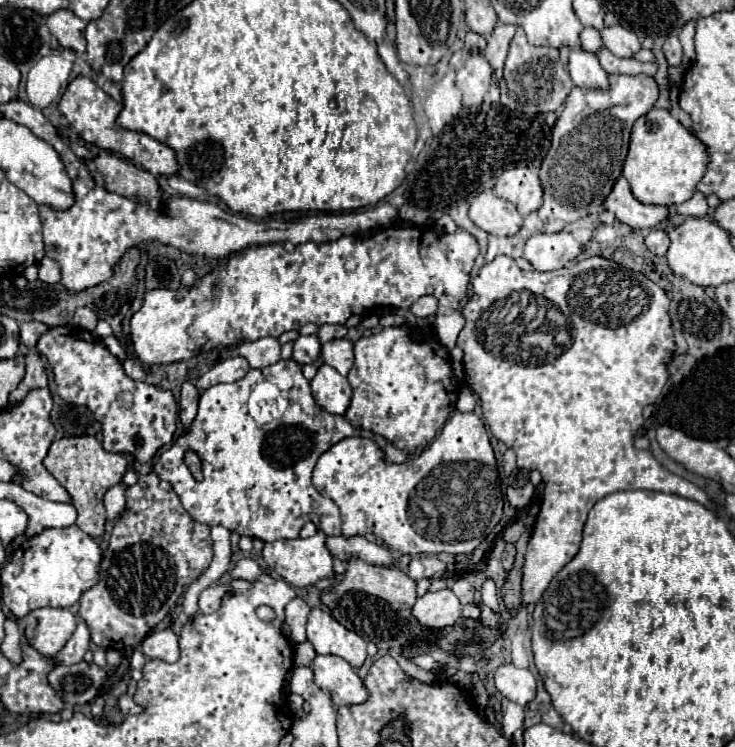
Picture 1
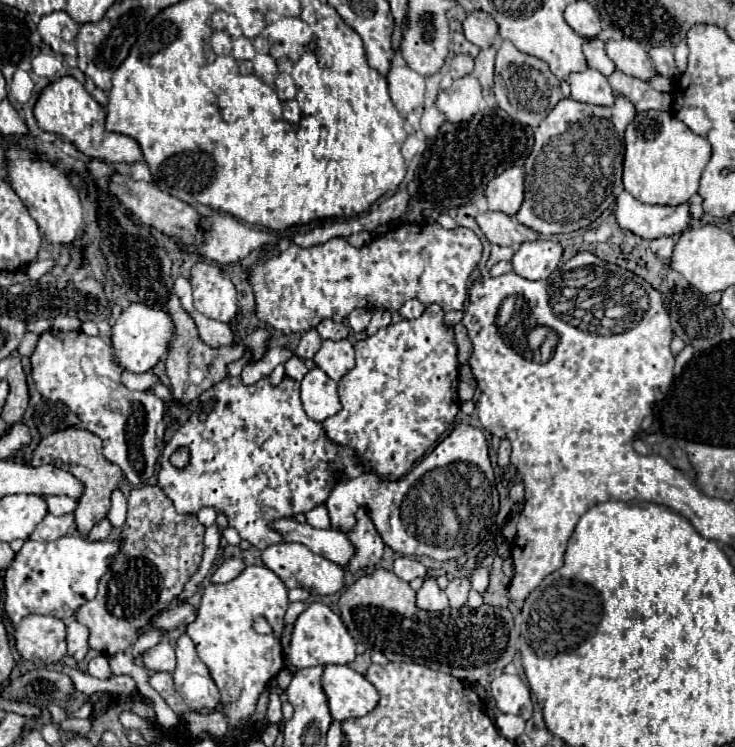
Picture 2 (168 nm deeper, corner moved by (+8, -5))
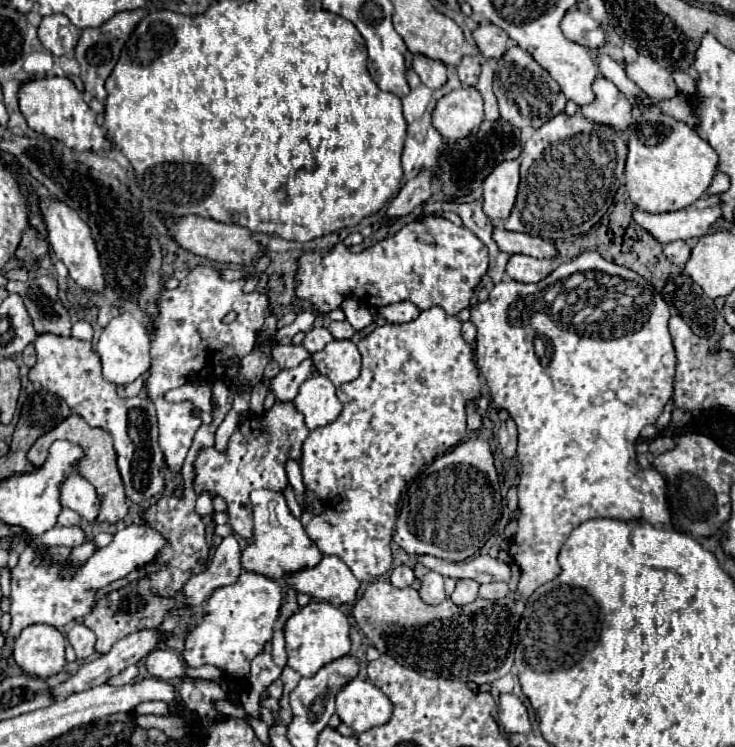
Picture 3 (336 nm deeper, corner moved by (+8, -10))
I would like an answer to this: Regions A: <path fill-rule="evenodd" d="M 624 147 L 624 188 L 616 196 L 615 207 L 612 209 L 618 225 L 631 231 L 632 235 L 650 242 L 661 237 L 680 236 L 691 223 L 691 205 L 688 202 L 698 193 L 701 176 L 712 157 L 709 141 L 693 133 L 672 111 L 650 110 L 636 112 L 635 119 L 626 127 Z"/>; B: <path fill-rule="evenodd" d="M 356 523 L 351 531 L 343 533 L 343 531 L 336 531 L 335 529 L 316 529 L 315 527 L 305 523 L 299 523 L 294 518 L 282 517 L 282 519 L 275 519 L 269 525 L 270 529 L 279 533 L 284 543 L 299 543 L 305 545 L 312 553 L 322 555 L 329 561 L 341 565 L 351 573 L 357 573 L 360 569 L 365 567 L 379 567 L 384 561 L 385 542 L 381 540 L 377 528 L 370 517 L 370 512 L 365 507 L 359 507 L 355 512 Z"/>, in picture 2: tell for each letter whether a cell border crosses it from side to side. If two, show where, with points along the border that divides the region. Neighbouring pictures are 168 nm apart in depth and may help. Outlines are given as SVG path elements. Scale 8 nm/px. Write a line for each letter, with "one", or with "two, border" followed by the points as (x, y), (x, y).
A: two, border (623, 190), (627, 190), (639, 200), (649, 204), (676, 205), (687, 202)
B: two, border (346, 534), (354, 548), (352, 555), (346, 563), (346, 567)

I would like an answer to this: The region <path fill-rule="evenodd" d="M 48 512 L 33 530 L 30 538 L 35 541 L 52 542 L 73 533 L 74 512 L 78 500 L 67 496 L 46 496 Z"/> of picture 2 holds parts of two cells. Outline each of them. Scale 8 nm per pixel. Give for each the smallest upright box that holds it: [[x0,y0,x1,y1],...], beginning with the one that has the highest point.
[[45,496,78,516],[30,512,74,541]]

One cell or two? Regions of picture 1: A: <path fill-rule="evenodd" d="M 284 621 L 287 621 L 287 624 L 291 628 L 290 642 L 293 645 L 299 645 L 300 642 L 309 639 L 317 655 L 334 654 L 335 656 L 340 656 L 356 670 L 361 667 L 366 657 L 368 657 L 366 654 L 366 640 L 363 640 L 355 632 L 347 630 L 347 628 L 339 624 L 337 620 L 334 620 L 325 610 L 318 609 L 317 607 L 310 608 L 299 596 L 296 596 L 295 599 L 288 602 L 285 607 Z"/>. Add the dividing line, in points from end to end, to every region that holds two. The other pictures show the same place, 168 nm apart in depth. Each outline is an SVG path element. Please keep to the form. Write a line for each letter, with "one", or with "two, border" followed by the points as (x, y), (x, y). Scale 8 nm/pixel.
A: two, border (312, 608), (308, 613), (305, 623), (306, 638)

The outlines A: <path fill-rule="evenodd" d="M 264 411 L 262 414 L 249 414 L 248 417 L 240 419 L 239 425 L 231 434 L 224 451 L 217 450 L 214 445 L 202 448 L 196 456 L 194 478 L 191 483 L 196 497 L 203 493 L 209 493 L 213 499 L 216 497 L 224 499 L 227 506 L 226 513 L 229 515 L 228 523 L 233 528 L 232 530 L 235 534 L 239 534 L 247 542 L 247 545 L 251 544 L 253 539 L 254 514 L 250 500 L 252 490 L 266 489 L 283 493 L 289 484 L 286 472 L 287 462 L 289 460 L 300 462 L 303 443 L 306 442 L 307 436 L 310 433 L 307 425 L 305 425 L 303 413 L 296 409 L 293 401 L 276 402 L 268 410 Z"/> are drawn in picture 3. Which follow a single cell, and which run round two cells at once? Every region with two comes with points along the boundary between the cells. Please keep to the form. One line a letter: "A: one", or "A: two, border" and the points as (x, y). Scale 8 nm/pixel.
A: one

